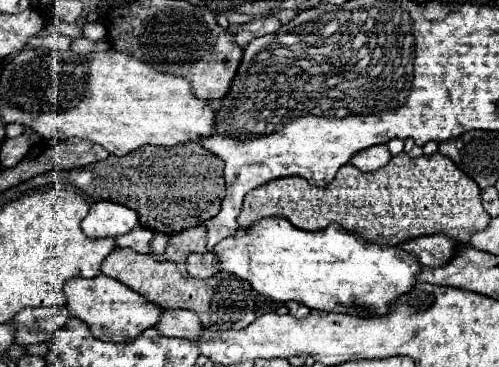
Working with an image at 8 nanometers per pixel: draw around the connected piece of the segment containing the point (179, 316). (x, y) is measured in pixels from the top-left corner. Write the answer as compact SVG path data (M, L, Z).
M162 311L156 329L166 337L200 337L202 323L194 311Z

